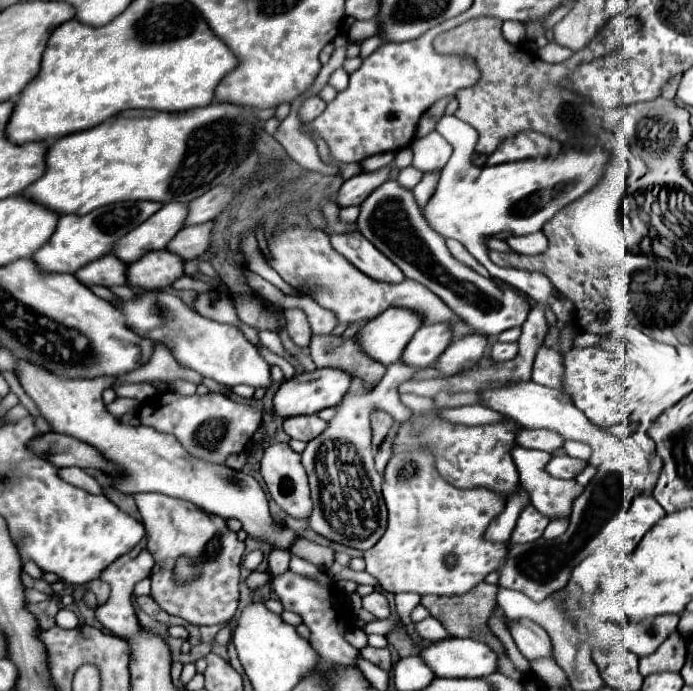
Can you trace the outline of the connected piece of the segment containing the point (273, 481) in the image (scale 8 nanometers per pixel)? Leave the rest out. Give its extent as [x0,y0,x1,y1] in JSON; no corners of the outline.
[260,444,312,518]

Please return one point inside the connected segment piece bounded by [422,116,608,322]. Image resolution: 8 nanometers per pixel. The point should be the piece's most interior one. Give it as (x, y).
(471, 204)

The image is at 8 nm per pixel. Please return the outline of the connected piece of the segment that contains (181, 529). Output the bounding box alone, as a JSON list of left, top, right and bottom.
[134,494,244,624]

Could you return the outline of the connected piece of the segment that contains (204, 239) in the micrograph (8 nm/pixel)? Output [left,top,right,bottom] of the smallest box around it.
[166,222,212,262]

